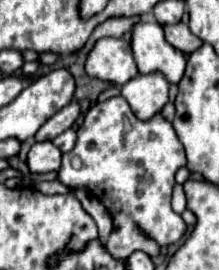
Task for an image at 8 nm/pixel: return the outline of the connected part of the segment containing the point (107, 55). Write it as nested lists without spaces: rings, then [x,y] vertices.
[[[104,37],[94,45],[86,61],[86,73],[118,87],[140,75],[132,47],[114,37]]]

